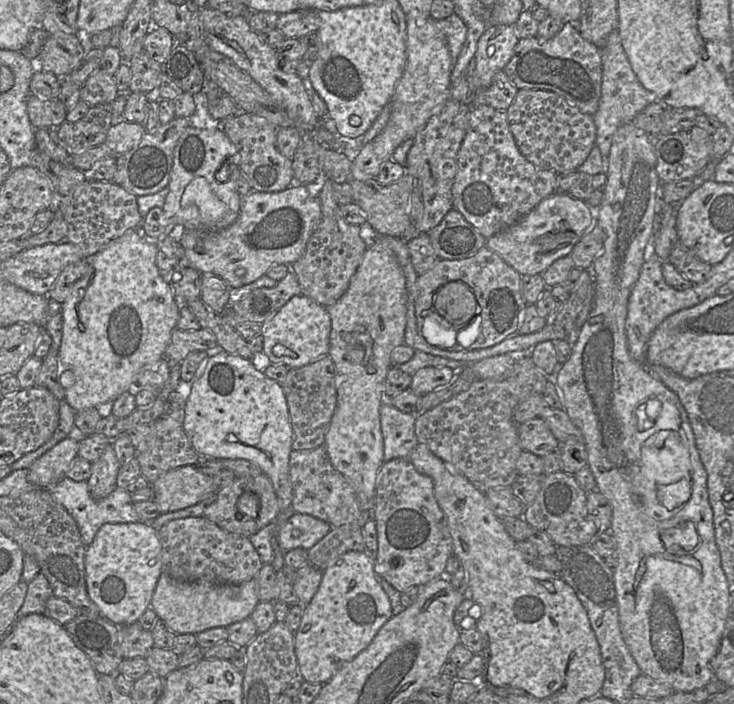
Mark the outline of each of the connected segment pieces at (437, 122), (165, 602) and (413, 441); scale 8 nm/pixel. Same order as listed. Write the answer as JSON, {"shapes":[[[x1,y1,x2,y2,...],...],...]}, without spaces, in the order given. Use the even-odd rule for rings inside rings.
{"shapes":[[[448,99,441,111,433,115,413,139,404,167,420,187,423,200,423,215,419,222,413,223,415,234,428,233,454,208,452,186,458,153,468,129,470,109,470,105]],[[164,571,156,584,150,606,172,631,178,634,197,634,201,631,228,627,251,616,259,602,256,579,233,585,208,580,181,581]],[[381,404,380,424,384,445,384,462,408,458,418,444,415,433,417,414,404,413,392,404]]]}

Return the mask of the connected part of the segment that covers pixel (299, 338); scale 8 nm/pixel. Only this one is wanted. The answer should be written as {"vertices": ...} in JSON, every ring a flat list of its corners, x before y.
{"vertices":[[299,294,293,296,273,317,262,323,263,352,271,364,284,364,289,369,299,368,328,355,330,331,331,317,326,307,303,294]]}

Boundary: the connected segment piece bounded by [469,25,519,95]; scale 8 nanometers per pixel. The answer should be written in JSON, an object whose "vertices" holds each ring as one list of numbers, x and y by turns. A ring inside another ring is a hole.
{"vertices":[[488,26,477,43,476,67,469,79,470,94,490,86,494,75,503,71,512,58,518,40,514,26]]}

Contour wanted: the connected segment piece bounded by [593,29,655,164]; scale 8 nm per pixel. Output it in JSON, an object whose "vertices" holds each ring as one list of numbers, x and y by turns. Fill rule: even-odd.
{"vertices":[[618,29,609,34,607,43,601,50,601,62,601,95,598,109,593,117,596,126,595,146,599,148,604,164,606,164,613,135,617,129,626,123,632,122,639,112,641,112,652,101,655,101,655,97,642,86,634,73,623,48]]}

